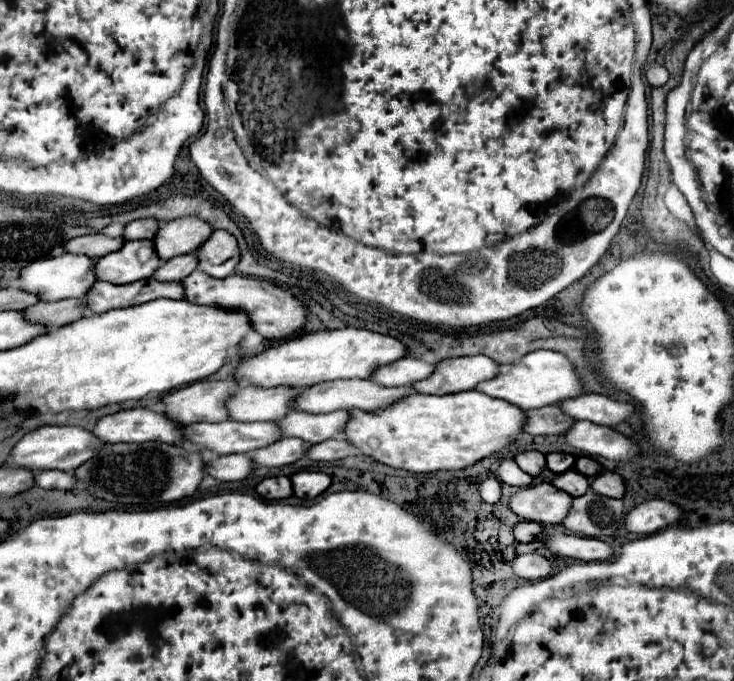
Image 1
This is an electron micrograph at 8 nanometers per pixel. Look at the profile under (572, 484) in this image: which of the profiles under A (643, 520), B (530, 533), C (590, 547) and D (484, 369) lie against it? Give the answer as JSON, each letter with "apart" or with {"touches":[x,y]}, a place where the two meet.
{"A":"apart","B":"apart","C":"apart","D":"apart"}

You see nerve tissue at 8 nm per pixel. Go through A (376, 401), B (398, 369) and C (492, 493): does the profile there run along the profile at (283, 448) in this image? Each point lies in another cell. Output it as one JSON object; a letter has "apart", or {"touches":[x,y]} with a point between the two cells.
{"A":"apart","B":"apart","C":"apart"}

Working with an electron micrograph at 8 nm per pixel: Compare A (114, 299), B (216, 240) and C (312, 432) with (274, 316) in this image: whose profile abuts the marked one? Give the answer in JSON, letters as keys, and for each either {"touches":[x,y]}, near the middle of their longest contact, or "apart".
{"A":{"touches":[185,289]},"B":{"touches":[214,276]},"C":"apart"}

